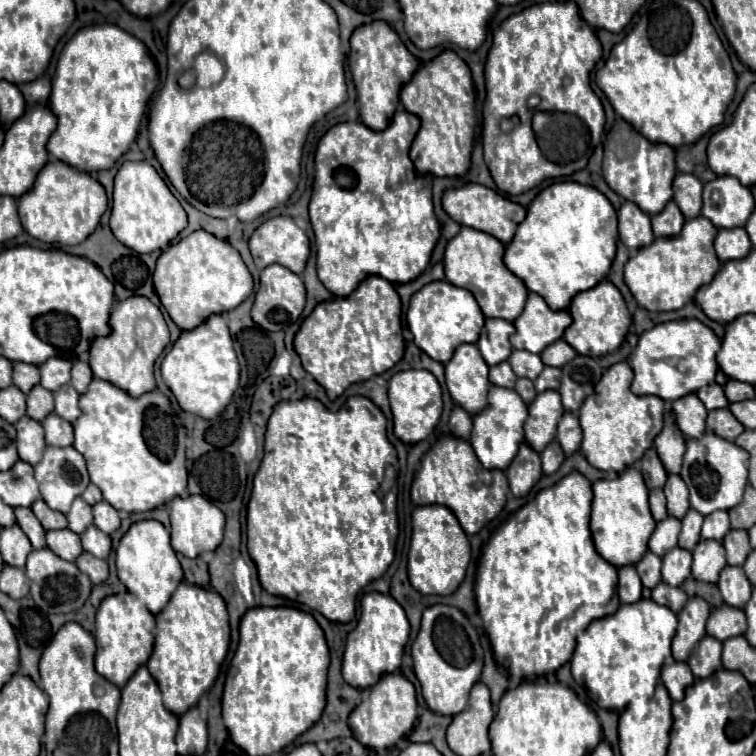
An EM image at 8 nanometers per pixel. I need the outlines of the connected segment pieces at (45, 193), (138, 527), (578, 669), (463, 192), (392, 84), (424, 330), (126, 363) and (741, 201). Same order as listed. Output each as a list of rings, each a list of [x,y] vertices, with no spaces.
[[[50,160],[40,170],[34,188],[18,198],[18,214],[24,230],[32,238],[64,246],[76,246],[84,242],[84,238],[88,238],[98,226],[100,216],[106,212],[106,208],[108,198],[102,184],[94,176],[74,170],[60,160]]]
[[[142,520],[130,526],[122,536],[116,550],[118,578],[128,588],[130,594],[136,594],[152,614],[158,614],[168,604],[168,598],[176,586],[184,580],[176,552],[170,546],[170,532],[156,520]]]
[[[640,600],[634,604],[622,604],[618,612],[614,612],[612,616],[592,620],[590,626],[578,636],[578,644],[570,660],[572,676],[580,686],[588,690],[590,698],[600,708],[606,708],[606,710],[619,714],[618,726],[620,726],[622,710],[636,712],[636,714],[648,712],[648,704],[654,698],[656,686],[659,684],[660,668],[670,658],[670,642],[676,632],[676,624],[678,624],[676,614],[670,608],[660,606],[652,600]]]
[[[466,184],[458,190],[448,190],[444,194],[442,206],[444,206],[446,214],[460,226],[470,226],[474,230],[492,234],[494,238],[498,238],[504,244],[512,242],[512,234],[516,232],[516,226],[526,218],[526,208],[522,208],[516,202],[510,202],[508,198],[504,198],[498,192],[494,192],[486,186],[480,186],[480,184]]]
[[[372,22],[356,28],[350,38],[350,46],[352,50],[348,56],[348,66],[358,92],[360,120],[372,130],[384,130],[398,108],[400,88],[416,72],[418,60],[406,50],[398,34],[386,22]]]
[[[446,280],[430,282],[422,290],[418,290],[410,298],[406,320],[414,336],[414,344],[424,350],[432,360],[442,364],[452,358],[454,350],[460,344],[474,344],[484,326],[484,314],[480,306],[476,306],[476,298],[472,298],[472,292],[452,286]]]
[[[132,296],[114,304],[110,314],[110,326],[112,334],[96,338],[90,346],[90,368],[94,378],[114,384],[132,398],[138,398],[140,394],[154,390],[154,364],[166,348],[166,344],[170,342],[170,332],[160,308],[156,308],[148,298]]]
[[[720,176],[704,184],[702,214],[720,228],[744,228],[748,214],[754,210],[754,198],[746,186],[732,176]]]

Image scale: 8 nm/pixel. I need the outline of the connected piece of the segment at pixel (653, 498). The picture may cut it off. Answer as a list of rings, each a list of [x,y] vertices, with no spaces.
[[[658,488],[658,490],[652,490],[650,492],[650,510],[652,510],[652,516],[656,522],[660,522],[660,518],[666,518],[666,498],[664,498],[664,492]]]

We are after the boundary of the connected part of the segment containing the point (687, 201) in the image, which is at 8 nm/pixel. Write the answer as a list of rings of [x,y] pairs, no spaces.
[[[678,174],[674,178],[674,202],[680,206],[686,220],[700,216],[702,182],[692,174]]]

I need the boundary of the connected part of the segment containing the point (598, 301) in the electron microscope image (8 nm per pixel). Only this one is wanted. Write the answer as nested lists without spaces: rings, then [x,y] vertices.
[[[608,280],[600,282],[598,286],[590,288],[586,292],[576,294],[570,304],[570,314],[572,314],[572,324],[564,332],[564,340],[578,354],[588,354],[590,358],[606,356],[606,354],[618,350],[618,346],[622,344],[622,340],[628,334],[630,324],[632,324],[632,318],[630,318],[630,312],[626,308],[622,294]]]

